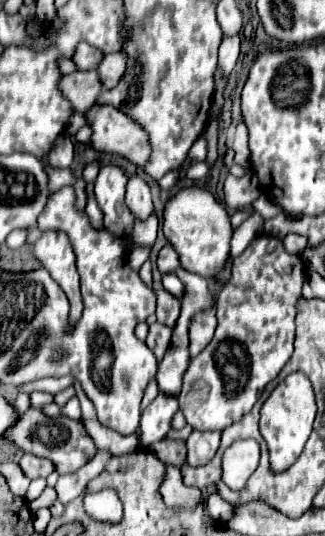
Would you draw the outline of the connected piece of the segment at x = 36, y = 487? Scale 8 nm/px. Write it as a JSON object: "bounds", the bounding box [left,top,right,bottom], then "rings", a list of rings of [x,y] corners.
{"bounds":[26,478,46,501],"rings":[[[38,478],[32,480],[27,490],[26,499],[32,501],[38,498],[46,487],[46,480]]]}

